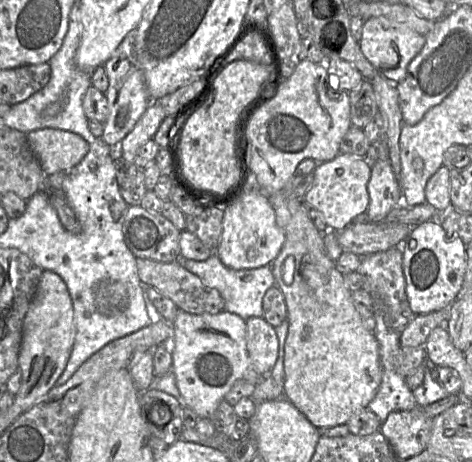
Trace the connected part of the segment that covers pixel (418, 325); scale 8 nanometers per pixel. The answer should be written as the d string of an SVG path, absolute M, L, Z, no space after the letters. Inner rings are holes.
M452 303L435 312L417 315L405 328L399 333L399 343L402 347L416 347L423 345L431 333L438 326L445 326L451 317Z

